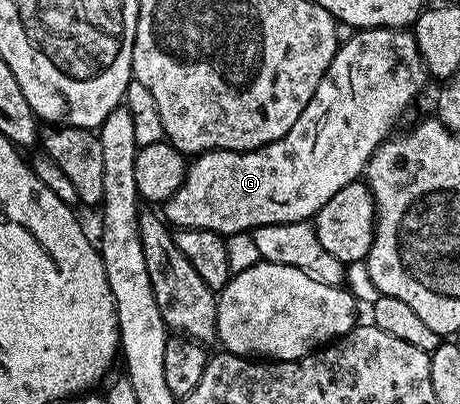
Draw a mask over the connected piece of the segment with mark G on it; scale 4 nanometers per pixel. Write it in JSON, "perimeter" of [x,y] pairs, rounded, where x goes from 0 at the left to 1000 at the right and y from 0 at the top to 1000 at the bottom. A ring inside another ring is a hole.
{"perimeter":[[[800,67],[774,74],[763,94],[739,104],[735,131],[724,141],[724,151],[715,151],[715,171],[707,171],[707,191],[698,191],[698,210],[689,210],[689,230],[680,230],[672,260],[663,260],[663,280],[654,280],[654,290],[646,290],[637,319],[628,319],[628,329],[620,329],[620,339],[611,339],[574,364],[561,364],[557,374],[443,374],[439,384],[422,386],[413,396],[407,436],[393,468],[385,468],[385,478],[376,478],[367,500],[352,505],[352,540],[380,567],[391,562],[454,567],[487,587],[526,572],[548,574],[557,562],[574,562],[576,557],[683,545],[685,530],[698,517],[698,507],[707,507],[707,498],[720,495],[730,478],[741,478],[741,468],[750,468],[750,458],[774,450],[796,426],[798,401],[807,396],[815,371],[833,356],[835,344],[852,332],[850,312],[874,290],[876,272],[917,230],[926,205],[933,205],[928,163],[911,129],[900,74],[857,67]]]}

